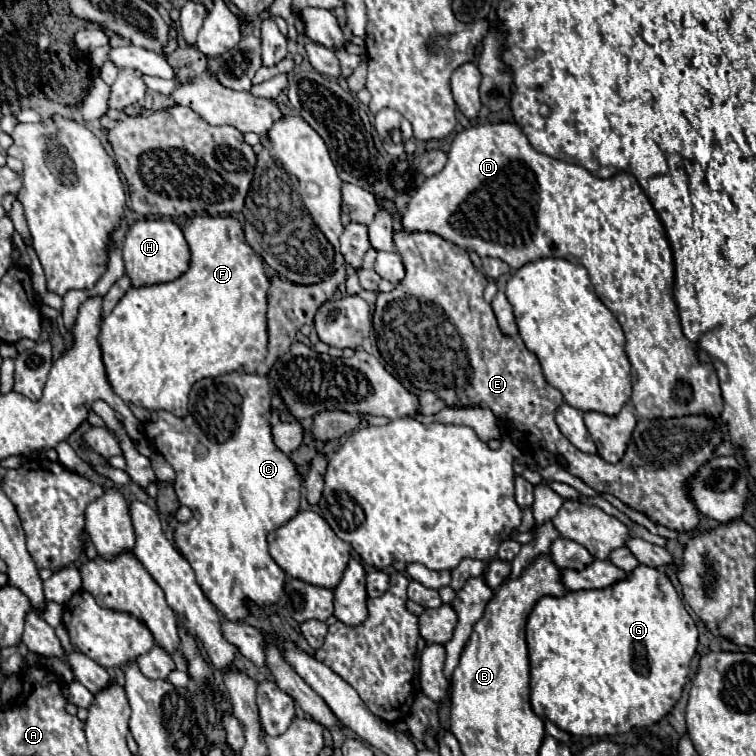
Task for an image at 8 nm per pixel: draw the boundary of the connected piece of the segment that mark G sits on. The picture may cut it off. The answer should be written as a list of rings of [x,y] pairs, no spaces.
[[[639,565],[625,581],[619,581],[611,585],[609,589],[591,589],[591,591],[569,591],[563,597],[543,597],[537,601],[533,611],[527,619],[527,647],[529,647],[530,662],[530,701],[533,711],[551,723],[555,723],[559,729],[571,733],[571,735],[585,735],[585,737],[603,737],[603,735],[619,735],[627,733],[633,727],[647,727],[657,723],[661,717],[665,717],[671,707],[681,697],[683,685],[689,675],[691,659],[697,649],[697,625],[691,619],[691,615],[685,611],[681,597],[677,595],[673,583],[669,577],[657,569],[649,569],[645,565]]]

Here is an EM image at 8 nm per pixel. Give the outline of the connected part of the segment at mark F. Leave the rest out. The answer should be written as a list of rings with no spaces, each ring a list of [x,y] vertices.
[[[195,215],[195,217],[187,217],[185,219],[185,225],[183,225],[183,235],[187,239],[187,245],[191,249],[191,263],[189,263],[189,269],[169,281],[169,283],[155,283],[155,285],[145,285],[145,287],[131,287],[129,293],[115,305],[115,309],[103,319],[103,325],[101,325],[101,335],[99,335],[99,341],[101,341],[101,351],[103,351],[103,361],[105,361],[105,367],[107,367],[107,377],[109,377],[109,383],[113,387],[113,391],[123,399],[123,401],[131,401],[135,405],[141,405],[145,409],[153,409],[153,411],[159,411],[159,409],[165,409],[169,413],[173,413],[175,417],[185,417],[188,414],[189,404],[189,389],[193,385],[193,381],[201,379],[201,377],[217,377],[221,373],[227,373],[227,371],[245,371],[245,373],[255,373],[259,369],[259,365],[265,361],[265,355],[267,355],[267,339],[269,339],[269,333],[267,333],[267,307],[269,307],[269,277],[265,273],[265,265],[263,265],[263,259],[259,253],[255,253],[251,249],[251,245],[245,241],[245,233],[243,233],[243,225],[239,219],[235,217],[229,217],[229,215],[219,215],[219,217],[211,217],[211,215]]]

